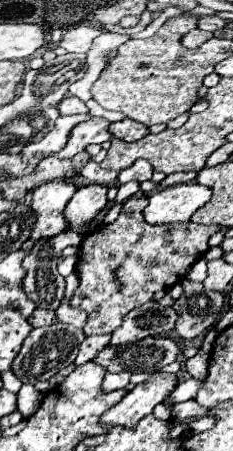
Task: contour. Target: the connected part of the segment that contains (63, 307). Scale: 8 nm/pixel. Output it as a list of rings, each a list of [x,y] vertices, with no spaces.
[[[64,299],[62,303],[60,303],[60,321],[62,323],[72,323],[72,325],[76,325],[76,327],[84,327],[84,323],[86,323],[86,313],[84,311],[80,311],[80,309],[74,309],[74,307],[70,307],[70,299]]]

